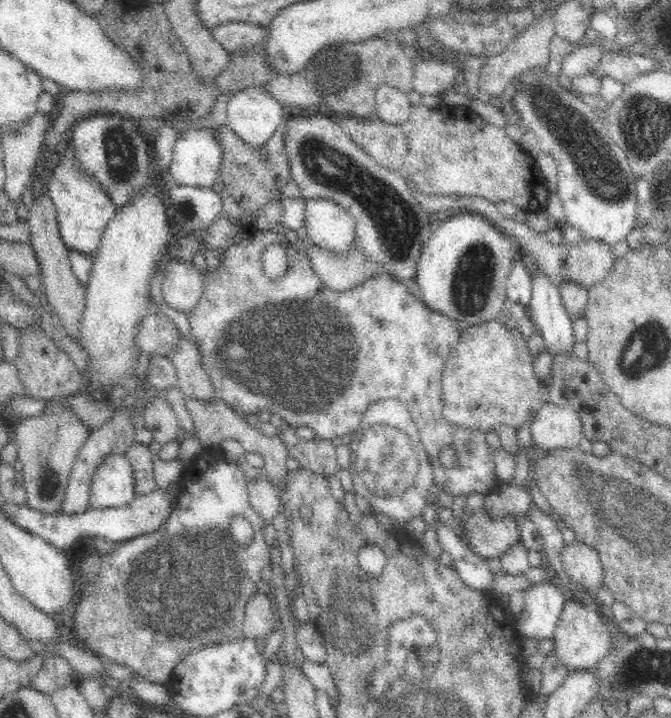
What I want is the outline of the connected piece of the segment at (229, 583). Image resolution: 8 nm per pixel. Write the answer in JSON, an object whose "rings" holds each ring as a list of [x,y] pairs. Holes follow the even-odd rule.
{"rings":[[[216,451],[202,452],[192,464],[186,466],[186,470],[180,480],[182,481],[184,491],[181,502],[176,508],[176,511],[172,513],[172,518],[164,526],[160,526],[160,530],[156,530],[154,534],[145,535],[144,537],[140,536],[138,539],[116,543],[112,552],[99,554],[98,552],[91,553],[88,551],[88,556],[73,561],[74,566],[76,566],[75,584],[78,585],[78,592],[77,599],[69,615],[69,621],[72,626],[72,634],[74,635],[75,641],[80,641],[82,644],[86,642],[86,648],[107,663],[128,667],[134,670],[144,680],[163,686],[169,684],[173,666],[179,656],[186,654],[192,649],[212,646],[212,644],[219,643],[220,641],[232,640],[233,638],[243,636],[244,607],[246,601],[252,593],[257,591],[258,583],[260,583],[262,577],[262,568],[271,562],[271,552],[264,542],[262,533],[263,518],[260,518],[260,515],[256,514],[252,509],[247,492],[248,481],[246,476],[244,476],[244,472],[239,467],[226,461]],[[234,515],[246,517],[254,528],[255,538],[252,540],[252,545],[246,546],[246,548],[236,546],[230,538],[228,521]]]}

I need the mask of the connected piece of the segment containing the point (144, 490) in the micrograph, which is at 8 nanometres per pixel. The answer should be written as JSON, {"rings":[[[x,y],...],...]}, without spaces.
{"rings":[[[134,443],[126,452],[124,457],[128,459],[130,467],[132,467],[132,479],[134,479],[134,497],[141,498],[142,496],[151,494],[157,489],[154,475],[152,454],[148,446]]]}

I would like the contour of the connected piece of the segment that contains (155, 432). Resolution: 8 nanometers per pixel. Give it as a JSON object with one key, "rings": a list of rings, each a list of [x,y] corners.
{"rings":[[[155,397],[152,406],[145,412],[144,427],[152,435],[153,442],[164,446],[179,438],[181,426],[170,403],[163,398]]]}

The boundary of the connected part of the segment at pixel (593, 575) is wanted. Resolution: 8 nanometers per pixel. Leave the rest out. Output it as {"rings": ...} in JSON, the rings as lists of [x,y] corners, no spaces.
{"rings":[[[576,540],[566,544],[560,550],[560,564],[573,584],[586,588],[595,594],[603,583],[602,564],[598,553],[587,544]]]}

